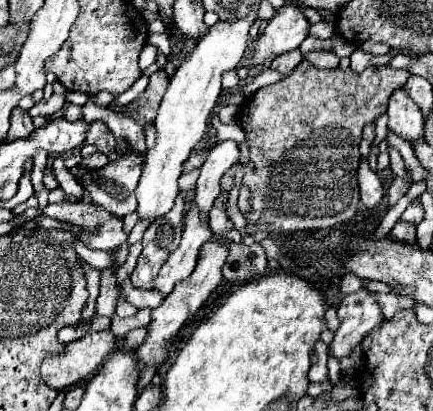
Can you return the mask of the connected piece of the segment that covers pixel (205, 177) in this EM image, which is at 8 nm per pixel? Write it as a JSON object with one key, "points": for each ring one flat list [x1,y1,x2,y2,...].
{"points":[[226,140,208,152,206,162,200,168,200,178,198,178,196,196,194,196,194,202,200,210,200,220,208,218,208,214,214,206,214,200,220,194,222,174,234,162,238,162,238,158,240,158,240,150,238,150,238,144,232,140]]}

